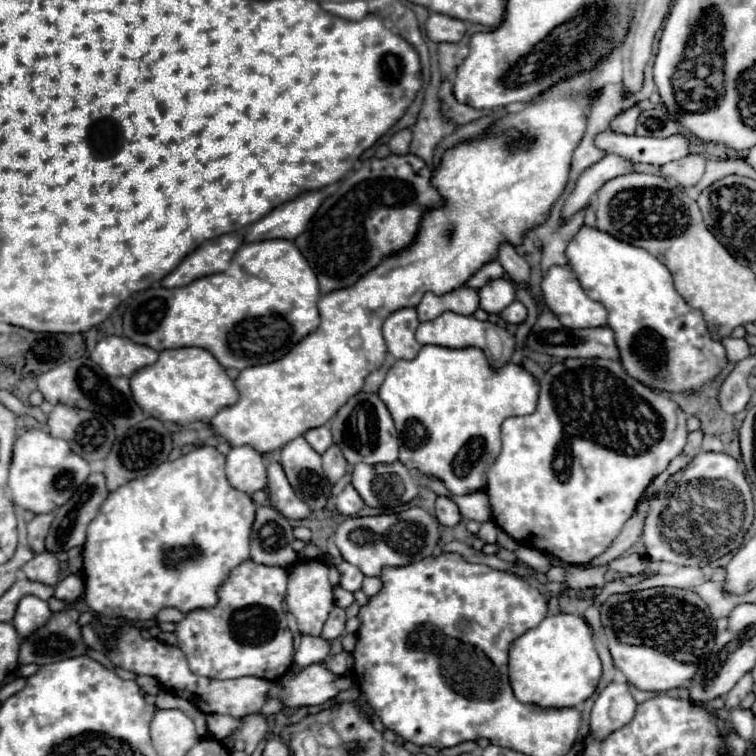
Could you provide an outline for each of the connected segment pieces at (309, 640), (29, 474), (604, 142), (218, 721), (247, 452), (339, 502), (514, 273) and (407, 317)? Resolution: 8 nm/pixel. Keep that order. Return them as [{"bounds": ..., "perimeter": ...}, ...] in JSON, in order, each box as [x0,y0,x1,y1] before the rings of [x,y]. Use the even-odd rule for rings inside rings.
[{"bounds":[294,635,330,669],"perimeter":[[[302,635],[302,641],[294,655],[294,663],[298,665],[298,669],[302,669],[314,663],[324,663],[328,657],[330,657],[330,641],[322,637]]]},{"bounds":[8,429,90,513],"perimeter":[[[28,429],[14,443],[14,457],[12,457],[12,467],[10,467],[8,489],[16,505],[32,513],[50,513],[58,509],[62,503],[66,503],[66,499],[70,499],[74,489],[82,485],[88,475],[90,475],[90,465],[80,455],[74,455],[66,441],[54,439],[46,431],[40,431],[40,429]],[[66,471],[72,473],[74,483],[68,489],[58,489],[56,481]]]},{"bounds":[594,131,690,165],"perimeter":[[[600,131],[594,137],[594,145],[606,153],[614,153],[632,163],[652,163],[664,165],[676,159],[686,157],[690,137],[672,135],[668,139],[656,137],[638,137],[638,135],[620,135],[614,131]]]},{"bounds":[208,715,240,739],"perimeter":[[[208,715],[208,729],[216,739],[228,737],[232,731],[236,731],[240,725],[240,719],[234,719],[230,715]]]},{"bounds":[226,445,268,495],"perimeter":[[[248,445],[230,449],[226,455],[226,475],[232,487],[250,495],[254,491],[266,489],[268,483],[264,457]]]},{"bounds":[336,485,366,517],"perimeter":[[[346,485],[346,489],[336,497],[336,509],[346,517],[356,515],[364,505],[366,505],[364,499],[358,495],[358,491],[352,485]]]},{"bounds":[496,241,528,285],"perimeter":[[[502,241],[498,247],[498,255],[496,255],[498,263],[502,263],[504,271],[514,279],[514,283],[518,285],[528,285],[528,263],[514,251],[514,245],[510,245],[508,241]]]},{"bounds":[384,309,422,359],"perimeter":[[[398,309],[384,321],[384,339],[394,359],[414,359],[422,345],[414,339],[420,321],[416,309]]]}]

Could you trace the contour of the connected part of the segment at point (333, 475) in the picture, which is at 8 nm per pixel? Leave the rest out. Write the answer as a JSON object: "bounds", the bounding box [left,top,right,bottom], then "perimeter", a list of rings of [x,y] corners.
{"bounds":[322,445,348,483],"perimeter":[[[332,445],[322,455],[322,461],[324,461],[324,473],[330,483],[336,483],[348,471],[348,463],[346,459],[342,459],[342,451],[338,451],[338,445]]]}

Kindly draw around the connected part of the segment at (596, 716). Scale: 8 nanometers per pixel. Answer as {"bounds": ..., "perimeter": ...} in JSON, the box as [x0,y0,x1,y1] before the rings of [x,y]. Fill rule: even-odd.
{"bounds":[590,681,636,739],"perimeter":[[[612,681],[600,693],[600,697],[592,707],[590,735],[594,735],[596,739],[604,739],[612,731],[630,723],[630,719],[634,717],[634,711],[636,711],[636,701],[630,693],[628,683]]]}

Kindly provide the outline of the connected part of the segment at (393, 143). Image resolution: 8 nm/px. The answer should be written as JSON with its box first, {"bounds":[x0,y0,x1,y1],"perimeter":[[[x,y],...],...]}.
{"bounds":[388,129,412,155],"perimeter":[[[400,129],[396,131],[390,141],[388,141],[388,147],[392,153],[398,153],[398,155],[404,155],[408,153],[408,145],[410,145],[410,139],[412,139],[412,133],[410,129]]]}

